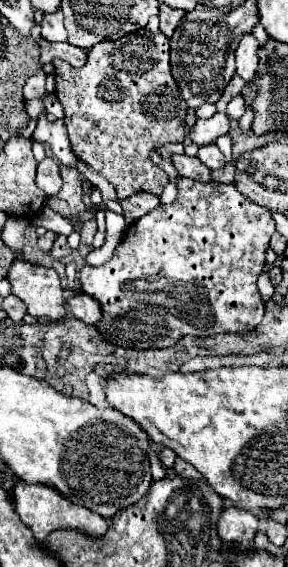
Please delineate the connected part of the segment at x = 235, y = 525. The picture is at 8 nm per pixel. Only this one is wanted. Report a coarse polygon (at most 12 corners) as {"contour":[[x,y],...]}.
{"contour":[[236,506],[222,510],[218,536],[228,546],[248,550],[258,518]]}

